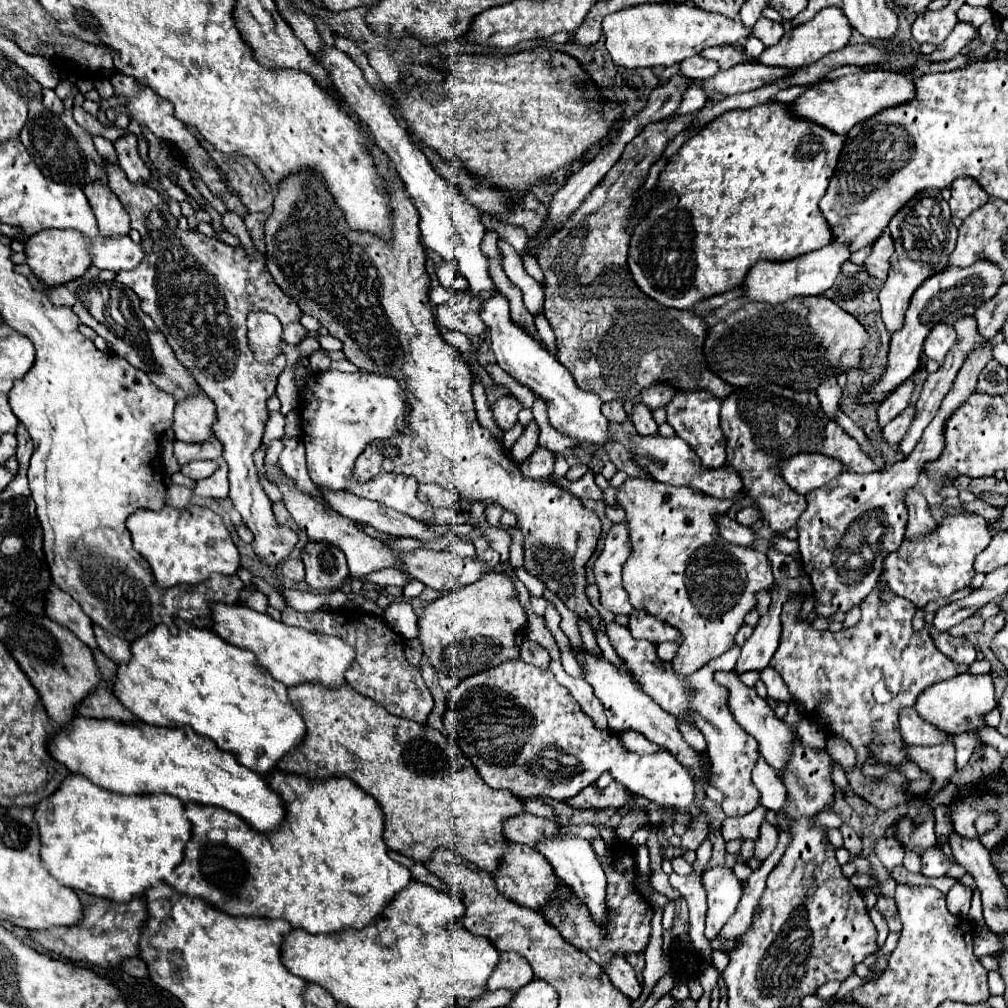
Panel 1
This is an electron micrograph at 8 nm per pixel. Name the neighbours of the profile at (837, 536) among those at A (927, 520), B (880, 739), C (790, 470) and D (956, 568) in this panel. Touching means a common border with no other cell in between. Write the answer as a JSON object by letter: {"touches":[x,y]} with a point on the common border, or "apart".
{"A":{"touches":[907,509]},"B":{"touches":[867,595]},"C":{"touches":[825,483]},"D":{"touches":[884,560]}}

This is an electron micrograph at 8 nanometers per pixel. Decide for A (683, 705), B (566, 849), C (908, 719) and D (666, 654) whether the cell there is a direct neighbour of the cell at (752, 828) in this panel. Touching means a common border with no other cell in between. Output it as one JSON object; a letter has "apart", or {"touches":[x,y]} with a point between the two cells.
{"A":{"touches":[745,815]},"B":"apart","C":"apart","D":"apart"}

